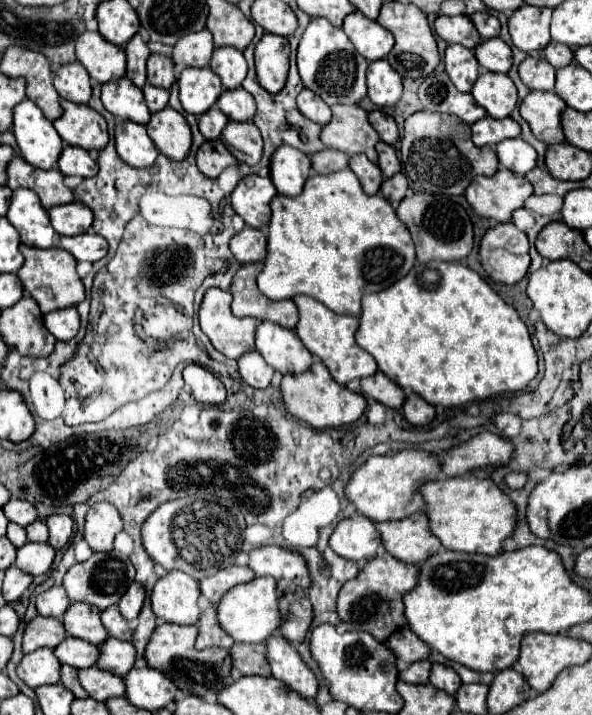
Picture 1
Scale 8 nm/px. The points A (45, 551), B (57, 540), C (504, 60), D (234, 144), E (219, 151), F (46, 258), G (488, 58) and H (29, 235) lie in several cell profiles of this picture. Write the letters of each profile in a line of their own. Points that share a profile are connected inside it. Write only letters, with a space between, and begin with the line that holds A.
A
B
C G
D
E
F
H

